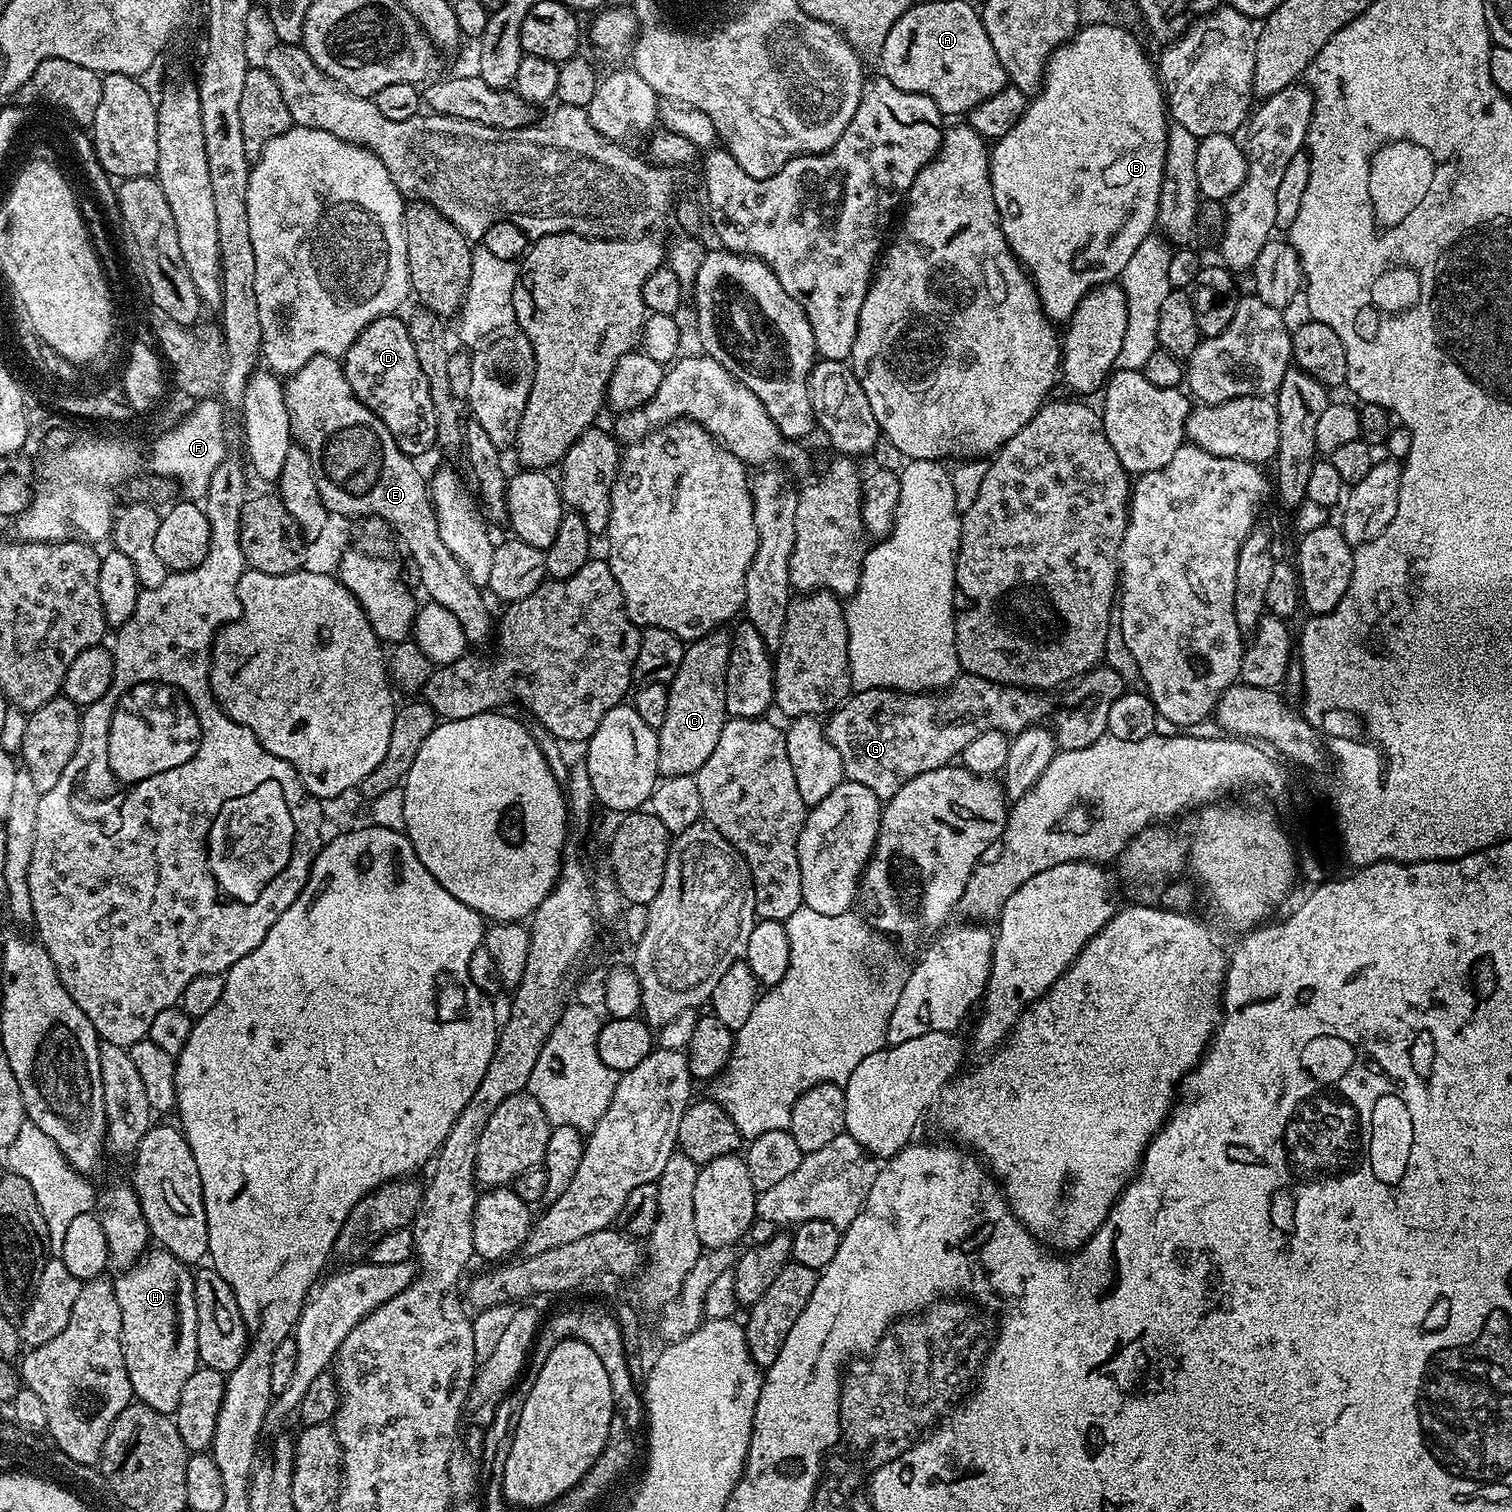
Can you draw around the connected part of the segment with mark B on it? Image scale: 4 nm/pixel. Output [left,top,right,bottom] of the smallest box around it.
[988,22,1170,322]

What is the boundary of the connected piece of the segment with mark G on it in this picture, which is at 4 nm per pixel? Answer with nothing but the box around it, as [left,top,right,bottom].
[824,674,1044,801]

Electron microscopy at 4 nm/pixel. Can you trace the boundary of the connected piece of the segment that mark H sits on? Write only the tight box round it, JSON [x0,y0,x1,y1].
[113,1248,199,1415]

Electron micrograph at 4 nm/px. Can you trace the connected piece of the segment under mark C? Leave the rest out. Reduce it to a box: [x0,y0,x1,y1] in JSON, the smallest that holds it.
[656,630,731,777]

